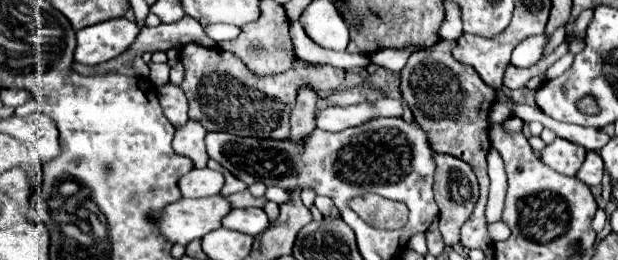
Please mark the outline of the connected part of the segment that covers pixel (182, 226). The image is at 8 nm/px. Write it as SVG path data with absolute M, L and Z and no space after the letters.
M221 194L209 198L183 198L157 214L159 230L173 244L189 244L221 228L221 220L229 210L231 204Z

